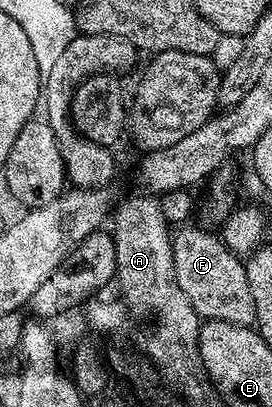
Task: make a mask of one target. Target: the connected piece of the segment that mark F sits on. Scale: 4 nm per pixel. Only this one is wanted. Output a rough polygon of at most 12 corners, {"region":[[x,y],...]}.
{"region":[[183,229],[173,271],[200,318],[255,325],[247,266]]}

